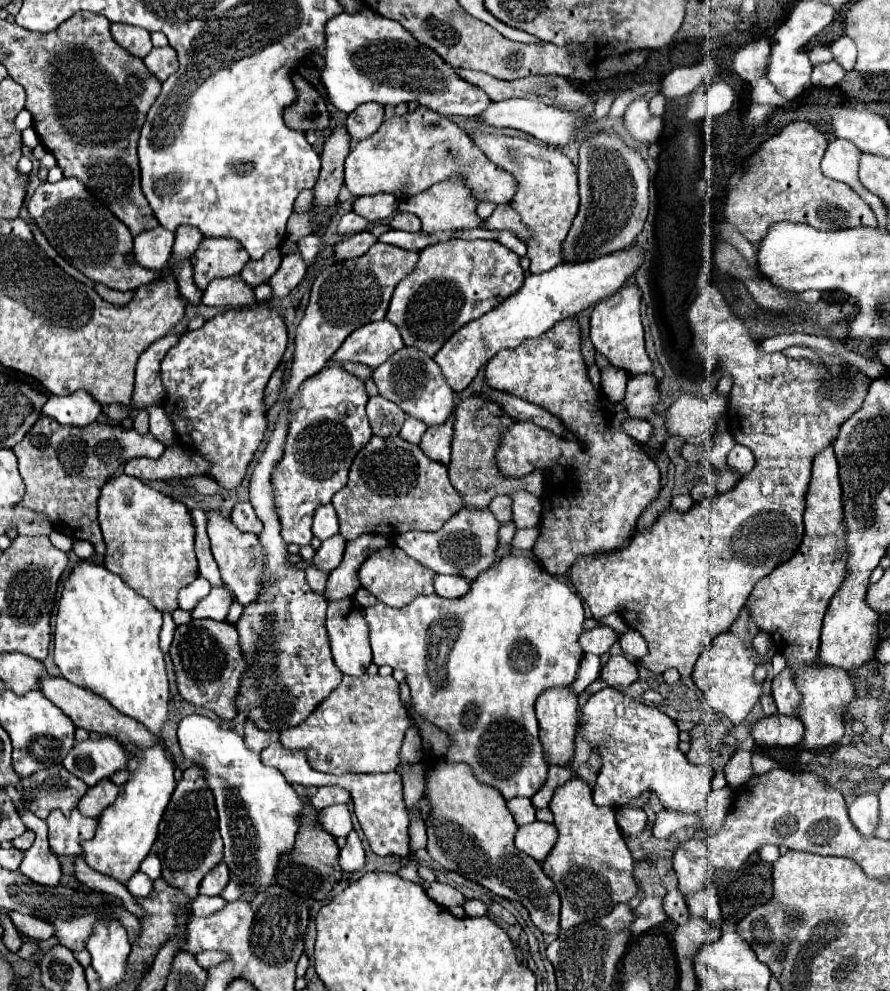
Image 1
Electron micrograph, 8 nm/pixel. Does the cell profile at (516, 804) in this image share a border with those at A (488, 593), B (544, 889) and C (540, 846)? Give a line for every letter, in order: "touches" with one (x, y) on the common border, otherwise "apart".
A: touches (519, 796)
B: touches (511, 814)
C: touches (526, 823)

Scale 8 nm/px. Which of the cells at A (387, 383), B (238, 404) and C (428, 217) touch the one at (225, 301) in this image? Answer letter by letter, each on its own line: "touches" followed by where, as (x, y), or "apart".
A: apart
B: touches (236, 308)
C: apart

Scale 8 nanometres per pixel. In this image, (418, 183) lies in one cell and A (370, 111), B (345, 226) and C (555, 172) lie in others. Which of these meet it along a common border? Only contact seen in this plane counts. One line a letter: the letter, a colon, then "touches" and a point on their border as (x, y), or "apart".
A: touches (371, 133)
B: apart
C: touches (496, 165)

